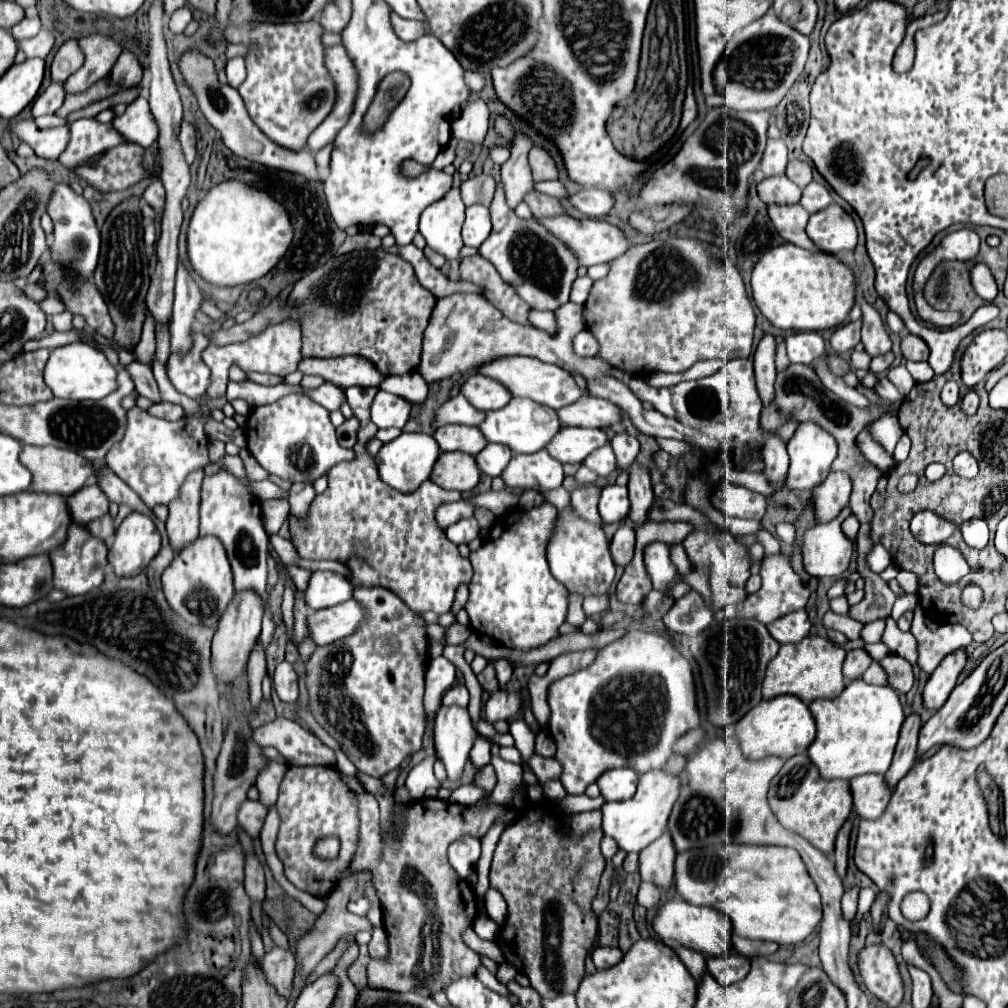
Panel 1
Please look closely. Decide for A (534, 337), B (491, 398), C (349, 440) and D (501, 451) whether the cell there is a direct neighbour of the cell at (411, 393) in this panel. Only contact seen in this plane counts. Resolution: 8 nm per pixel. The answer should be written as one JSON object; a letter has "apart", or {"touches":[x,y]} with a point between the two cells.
{"A":{"touches":[423,377]},"B":"apart","C":"apart","D":"apart"}

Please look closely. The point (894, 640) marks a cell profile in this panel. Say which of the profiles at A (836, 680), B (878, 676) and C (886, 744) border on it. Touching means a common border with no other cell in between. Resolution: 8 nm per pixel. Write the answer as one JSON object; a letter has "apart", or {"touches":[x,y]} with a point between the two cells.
{"A":"apart","B":"apart","C":"apart"}

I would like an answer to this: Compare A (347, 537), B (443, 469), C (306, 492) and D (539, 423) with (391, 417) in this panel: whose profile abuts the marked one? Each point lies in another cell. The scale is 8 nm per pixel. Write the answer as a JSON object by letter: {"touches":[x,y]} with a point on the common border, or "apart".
{"A":{"touches":[369,411]},"B":"apart","C":"apart","D":"apart"}

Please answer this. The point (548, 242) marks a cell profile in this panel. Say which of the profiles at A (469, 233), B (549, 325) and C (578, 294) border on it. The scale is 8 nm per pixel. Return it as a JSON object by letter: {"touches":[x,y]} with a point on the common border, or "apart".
{"A":{"touches":[491,227]},"B":{"touches":[543,310]},"C":{"touches":[571,287]}}

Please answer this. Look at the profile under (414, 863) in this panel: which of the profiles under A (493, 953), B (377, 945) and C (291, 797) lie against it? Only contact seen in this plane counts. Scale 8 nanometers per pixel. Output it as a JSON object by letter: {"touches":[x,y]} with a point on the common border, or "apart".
{"A":{"touches":[467,944]},"B":{"touches":[388,947]},"C":{"touches":[358,829]}}

